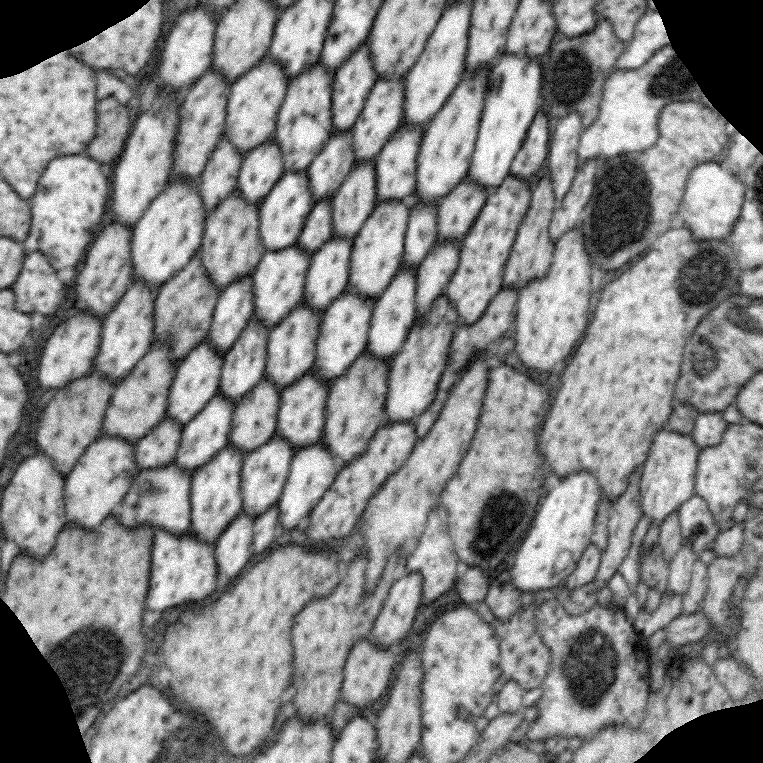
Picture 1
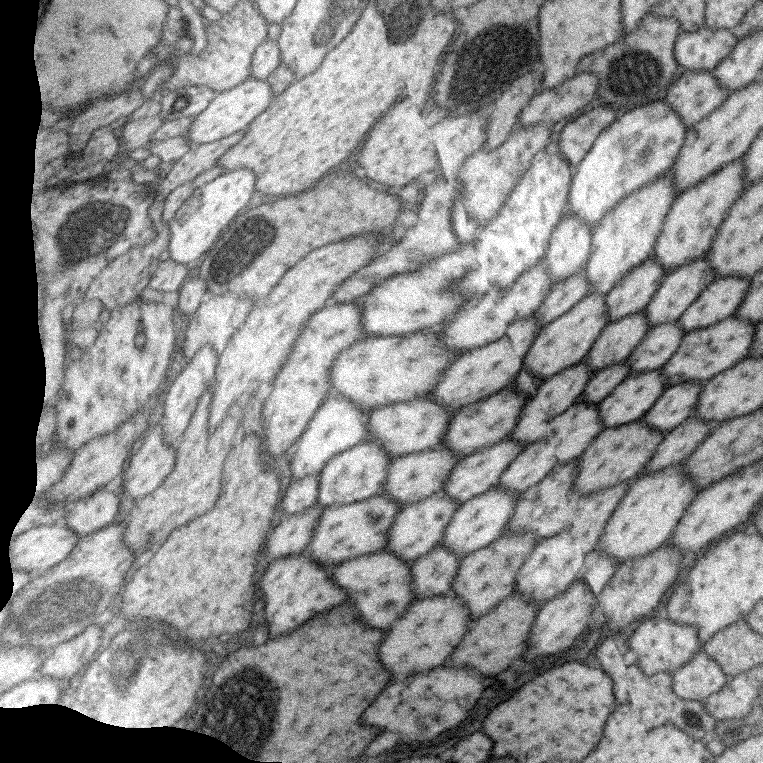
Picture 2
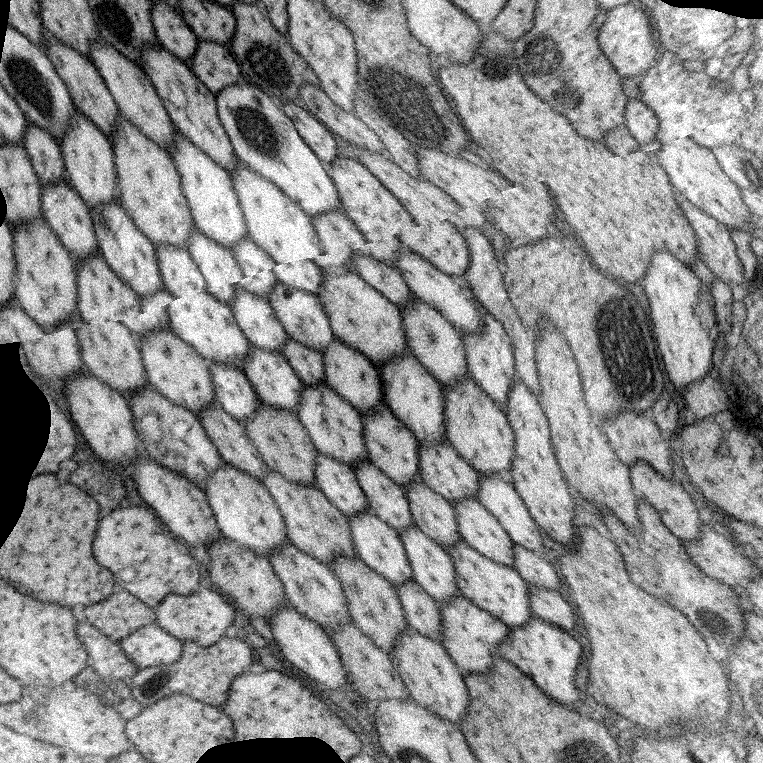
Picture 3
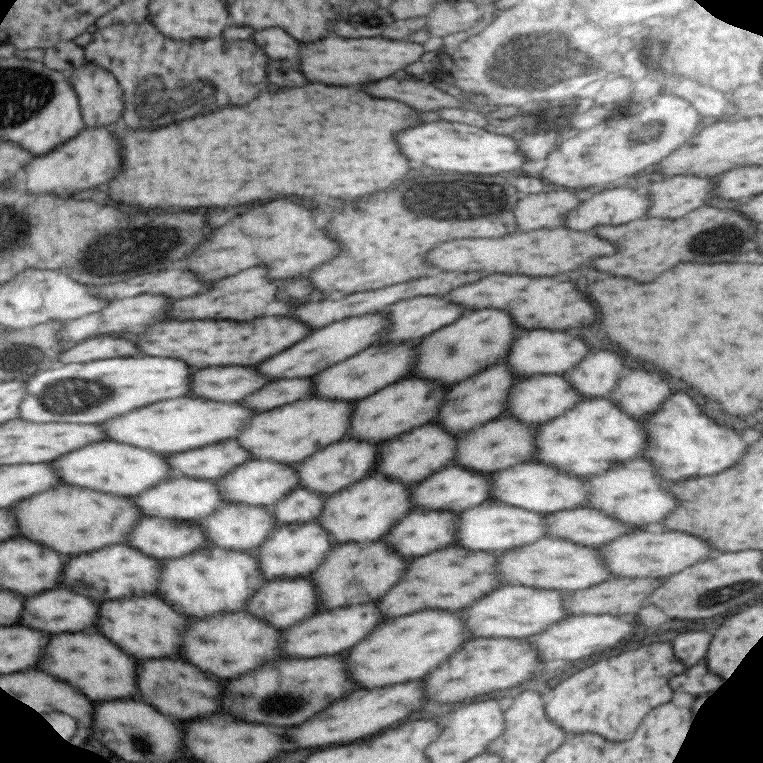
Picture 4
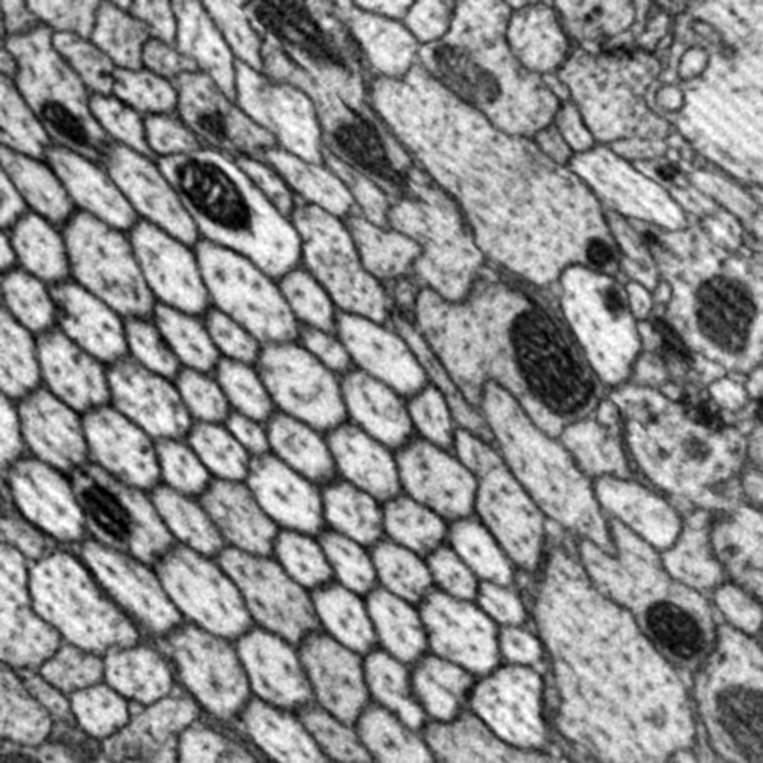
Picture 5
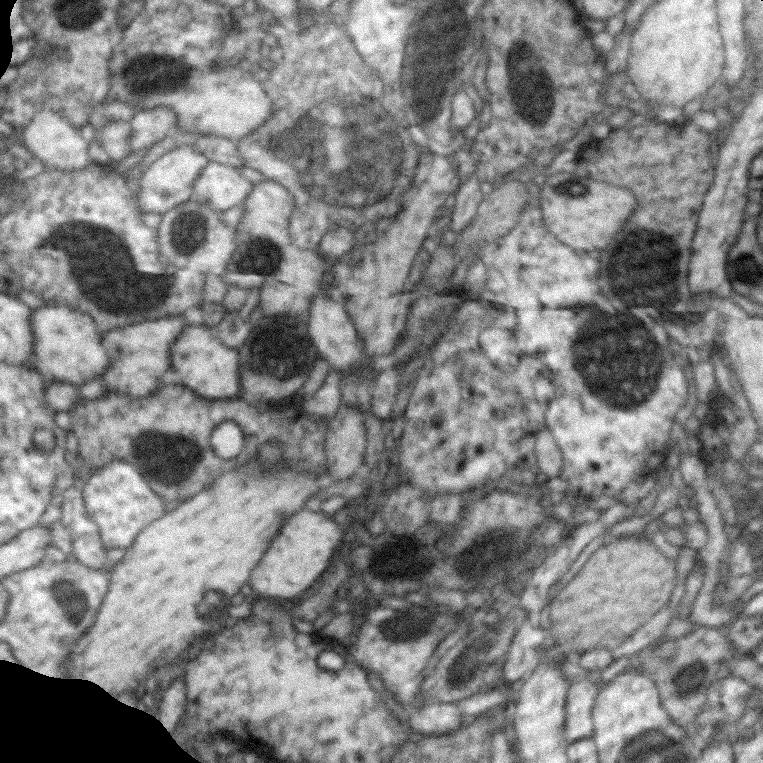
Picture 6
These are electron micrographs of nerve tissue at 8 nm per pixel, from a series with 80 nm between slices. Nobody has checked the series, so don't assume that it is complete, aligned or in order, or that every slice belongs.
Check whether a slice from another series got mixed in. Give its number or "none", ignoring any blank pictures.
6

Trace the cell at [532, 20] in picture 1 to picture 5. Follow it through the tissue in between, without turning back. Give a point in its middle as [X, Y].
[166, 136]

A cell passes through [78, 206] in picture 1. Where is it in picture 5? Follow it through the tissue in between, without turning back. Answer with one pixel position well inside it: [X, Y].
[61, 591]

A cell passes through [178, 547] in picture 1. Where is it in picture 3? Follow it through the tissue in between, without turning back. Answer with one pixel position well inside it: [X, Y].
[546, 653]

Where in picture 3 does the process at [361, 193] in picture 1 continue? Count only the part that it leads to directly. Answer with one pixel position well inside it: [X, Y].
[301, 314]

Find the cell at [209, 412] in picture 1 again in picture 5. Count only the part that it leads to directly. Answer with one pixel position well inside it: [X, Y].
[398, 630]

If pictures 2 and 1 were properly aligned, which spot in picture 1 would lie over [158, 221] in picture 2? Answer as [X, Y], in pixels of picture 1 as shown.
[566, 599]

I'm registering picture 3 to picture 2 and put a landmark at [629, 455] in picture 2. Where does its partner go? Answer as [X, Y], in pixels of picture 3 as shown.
[262, 432]

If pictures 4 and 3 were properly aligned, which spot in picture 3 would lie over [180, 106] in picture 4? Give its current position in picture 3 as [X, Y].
[546, 91]

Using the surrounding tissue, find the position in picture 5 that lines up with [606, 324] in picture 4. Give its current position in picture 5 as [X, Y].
[534, 575]

